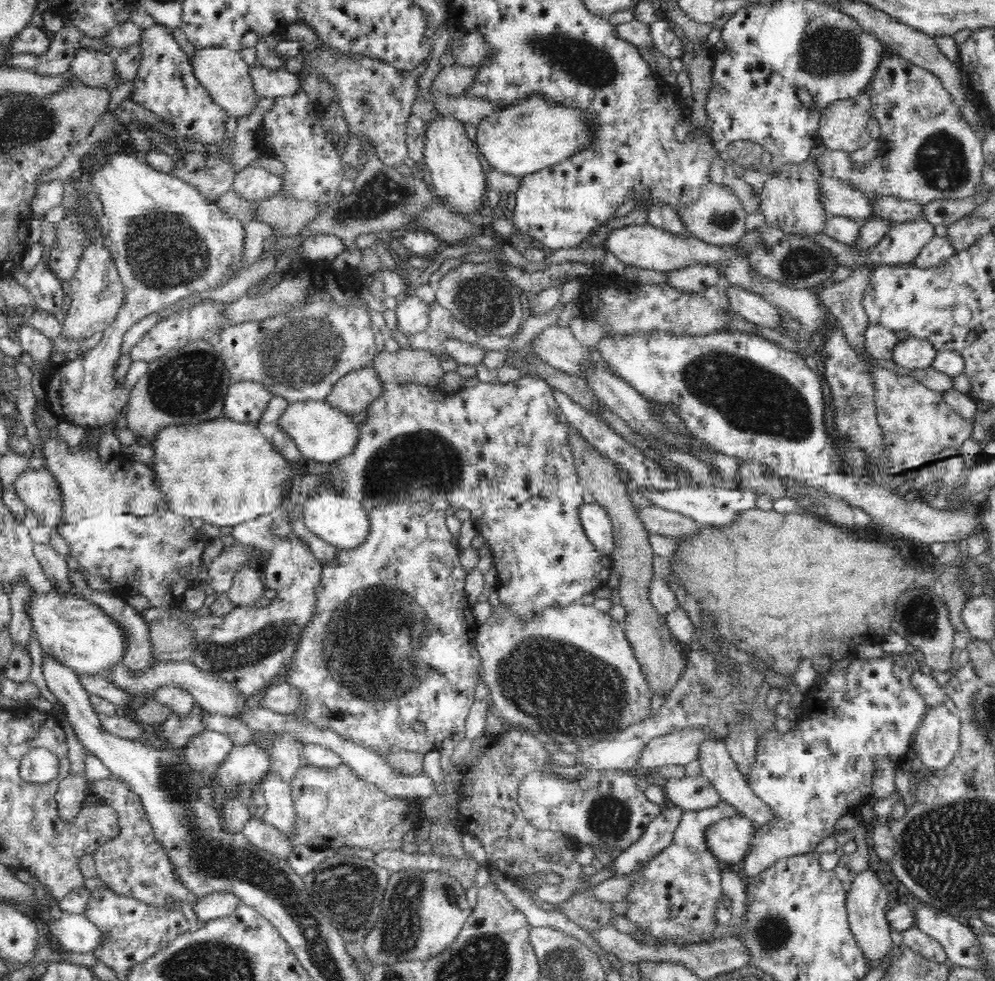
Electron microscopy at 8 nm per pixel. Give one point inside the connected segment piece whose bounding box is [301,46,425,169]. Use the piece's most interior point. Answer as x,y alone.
377,100

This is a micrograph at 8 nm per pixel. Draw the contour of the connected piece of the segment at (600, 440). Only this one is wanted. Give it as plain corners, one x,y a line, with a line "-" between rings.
553,390
555,401
559,404
564,415
566,415
567,421
572,429
585,437
589,445
596,447
598,452
610,459
613,463
618,463
622,466
622,470
629,474
632,482
636,482
638,486
648,486
649,488
657,488
658,490
672,490
680,486
678,475
671,474
672,470
667,469
661,465
655,459
652,459
644,455
643,451
636,447
636,445
627,442
621,435
616,433
614,429
606,425
602,419
596,417
595,414
589,412
581,404
578,404
573,398
570,398
563,392

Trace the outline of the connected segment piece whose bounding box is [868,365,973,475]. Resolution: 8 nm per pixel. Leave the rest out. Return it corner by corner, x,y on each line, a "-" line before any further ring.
868,365
868,371
871,371
872,382
875,383
875,408
876,408
876,419
879,422
880,431
883,433
883,444
887,448
887,454
891,460
891,468
889,472
891,474
900,474
902,475
908,470
921,469
926,464
933,462
934,454
938,454
940,450
944,450
944,448
955,448
959,449
962,446
962,443
965,440
970,439
972,434
973,425
971,421
967,421
965,418
962,418
956,411
955,408
950,406
950,404
946,403
944,397
941,393
937,393
936,391
930,390
926,388
925,385
919,383
914,380
914,378
906,375
901,375
900,373
892,372
892,370
878,370
878,368
873,369

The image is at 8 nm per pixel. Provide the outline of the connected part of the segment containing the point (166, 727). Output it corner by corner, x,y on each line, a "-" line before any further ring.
195,705
192,714
186,718
171,715
168,719
162,720
159,723
158,732
165,740
165,748
180,749
190,736
205,730
204,723
200,719
202,712
203,709

